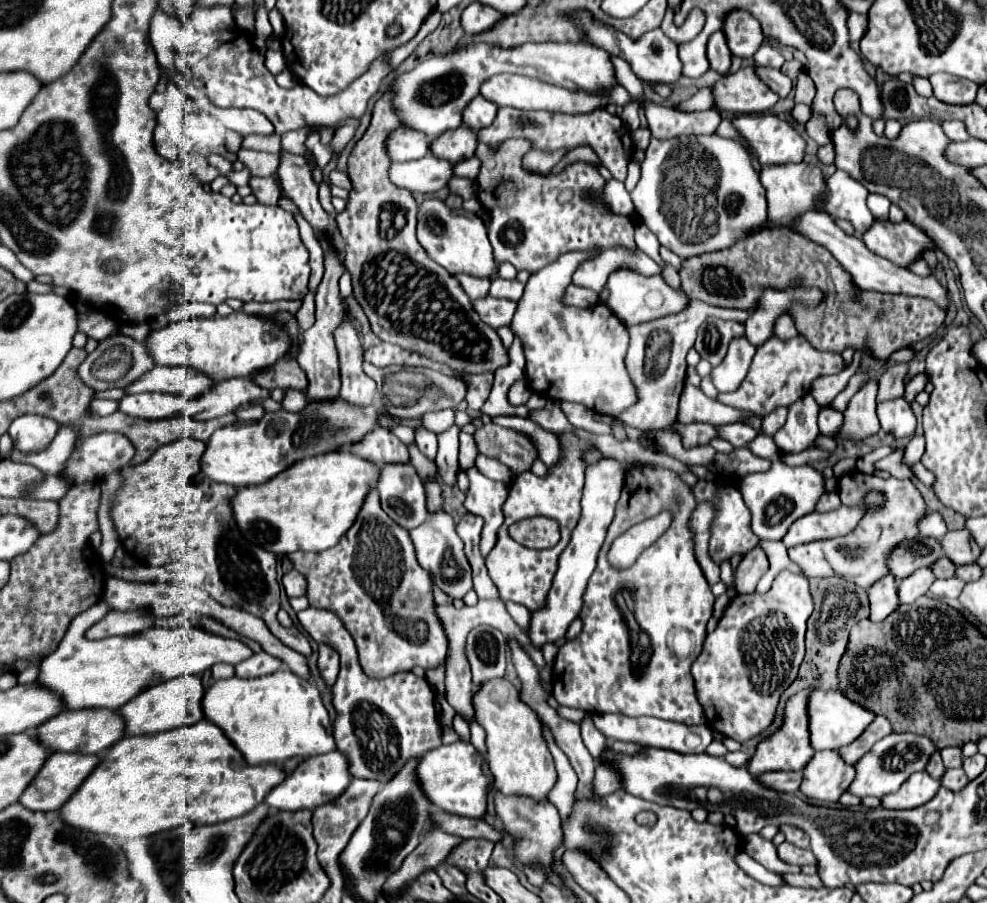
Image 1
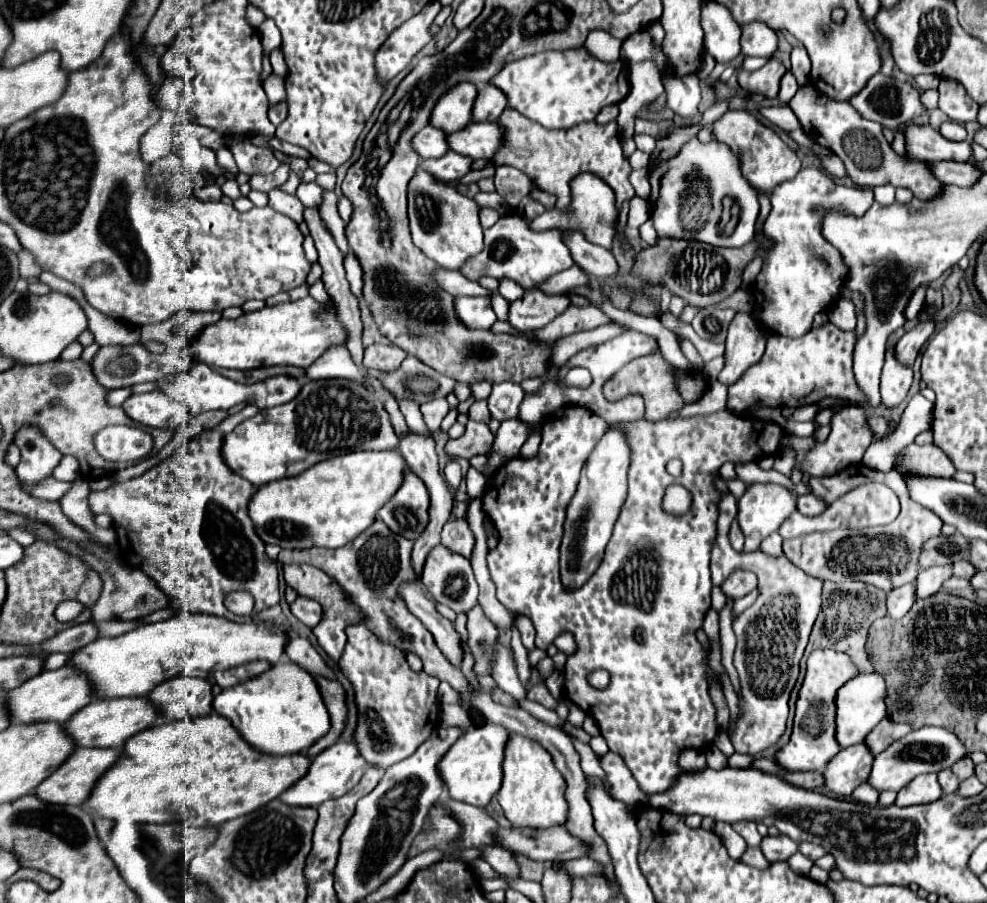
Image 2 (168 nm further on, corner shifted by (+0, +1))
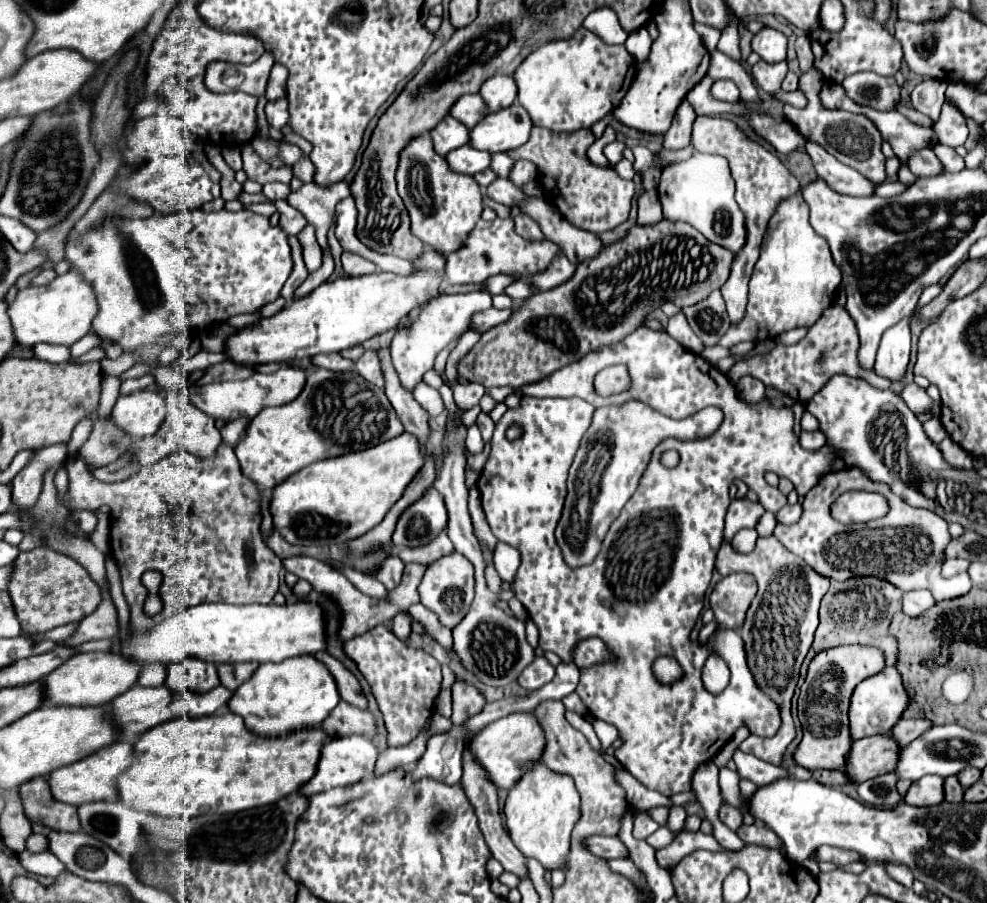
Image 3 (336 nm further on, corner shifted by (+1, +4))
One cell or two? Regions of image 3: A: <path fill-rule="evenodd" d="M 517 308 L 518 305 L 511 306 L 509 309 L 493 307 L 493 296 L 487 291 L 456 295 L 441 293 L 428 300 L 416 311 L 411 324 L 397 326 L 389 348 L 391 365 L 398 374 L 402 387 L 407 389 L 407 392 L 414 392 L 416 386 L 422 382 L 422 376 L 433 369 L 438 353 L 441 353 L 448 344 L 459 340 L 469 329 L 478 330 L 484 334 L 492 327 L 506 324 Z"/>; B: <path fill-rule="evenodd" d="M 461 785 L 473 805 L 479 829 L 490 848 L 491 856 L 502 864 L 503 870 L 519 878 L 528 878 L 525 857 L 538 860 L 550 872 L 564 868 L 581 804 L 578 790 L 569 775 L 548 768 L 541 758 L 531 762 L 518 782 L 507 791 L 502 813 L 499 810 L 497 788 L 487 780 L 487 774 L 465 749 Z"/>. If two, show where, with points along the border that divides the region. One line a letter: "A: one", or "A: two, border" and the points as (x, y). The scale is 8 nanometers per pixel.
A: two, border (492, 306), (479, 312), (472, 319), (471, 328)
B: two, border (502, 813), (503, 825), (510, 839), (525, 856)

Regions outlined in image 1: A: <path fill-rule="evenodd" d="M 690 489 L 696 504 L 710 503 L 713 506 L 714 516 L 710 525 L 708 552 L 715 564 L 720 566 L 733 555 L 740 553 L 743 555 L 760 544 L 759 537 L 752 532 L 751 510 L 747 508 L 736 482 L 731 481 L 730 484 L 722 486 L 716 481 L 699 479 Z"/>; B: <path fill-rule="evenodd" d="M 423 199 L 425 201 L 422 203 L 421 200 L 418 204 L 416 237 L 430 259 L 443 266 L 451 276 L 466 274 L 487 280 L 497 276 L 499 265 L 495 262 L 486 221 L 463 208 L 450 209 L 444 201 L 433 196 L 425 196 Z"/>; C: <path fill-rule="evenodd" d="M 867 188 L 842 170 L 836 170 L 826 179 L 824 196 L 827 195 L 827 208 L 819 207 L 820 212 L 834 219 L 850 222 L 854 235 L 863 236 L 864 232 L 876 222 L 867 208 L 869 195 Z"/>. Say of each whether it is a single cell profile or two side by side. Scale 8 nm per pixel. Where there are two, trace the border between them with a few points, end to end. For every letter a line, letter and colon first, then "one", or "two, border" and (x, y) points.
A: one
B: one
C: one

